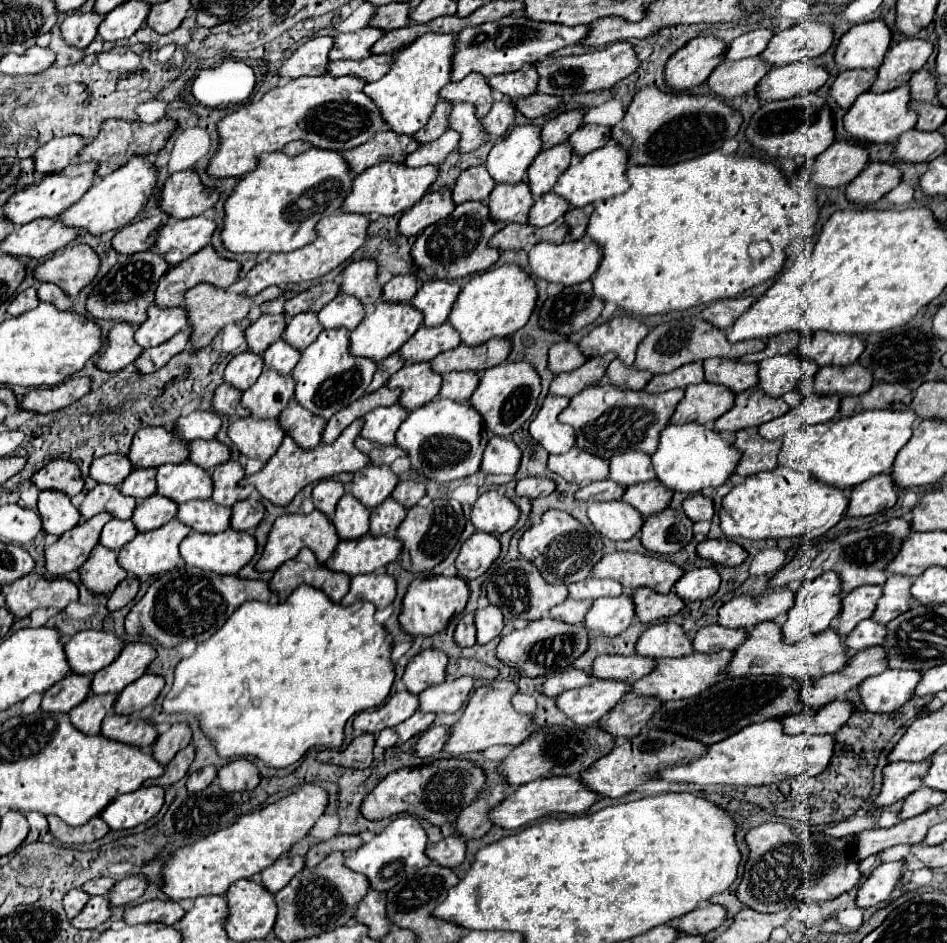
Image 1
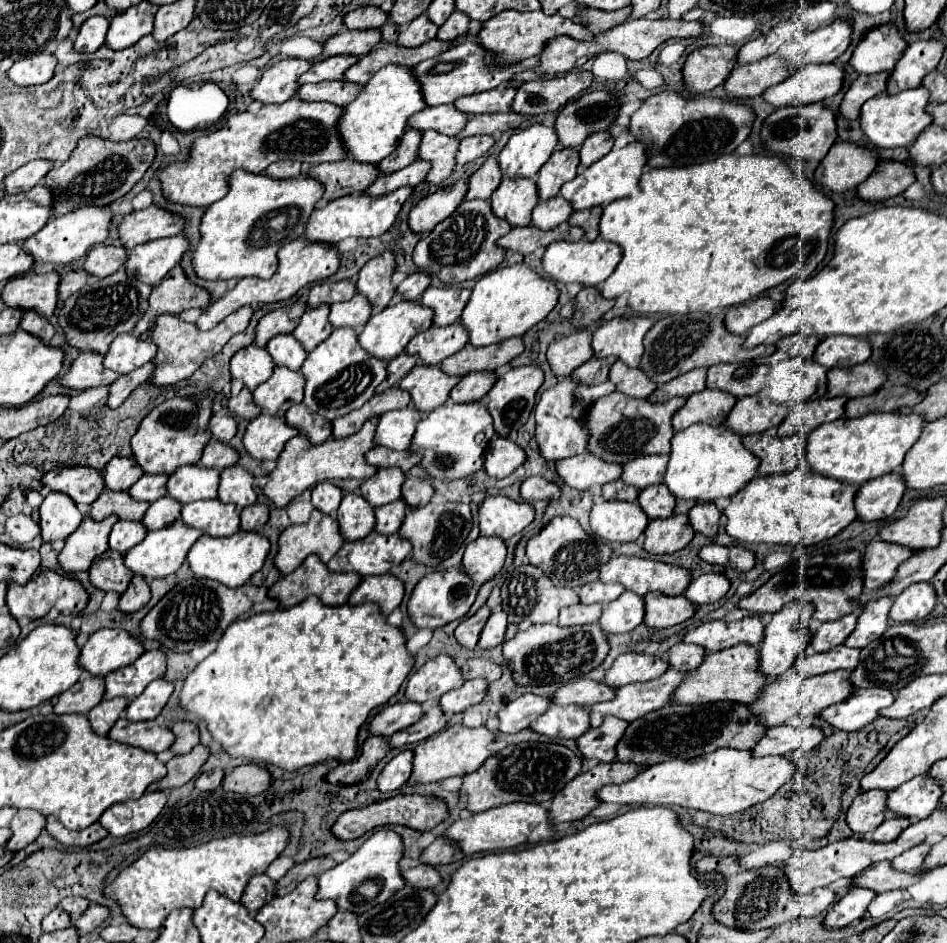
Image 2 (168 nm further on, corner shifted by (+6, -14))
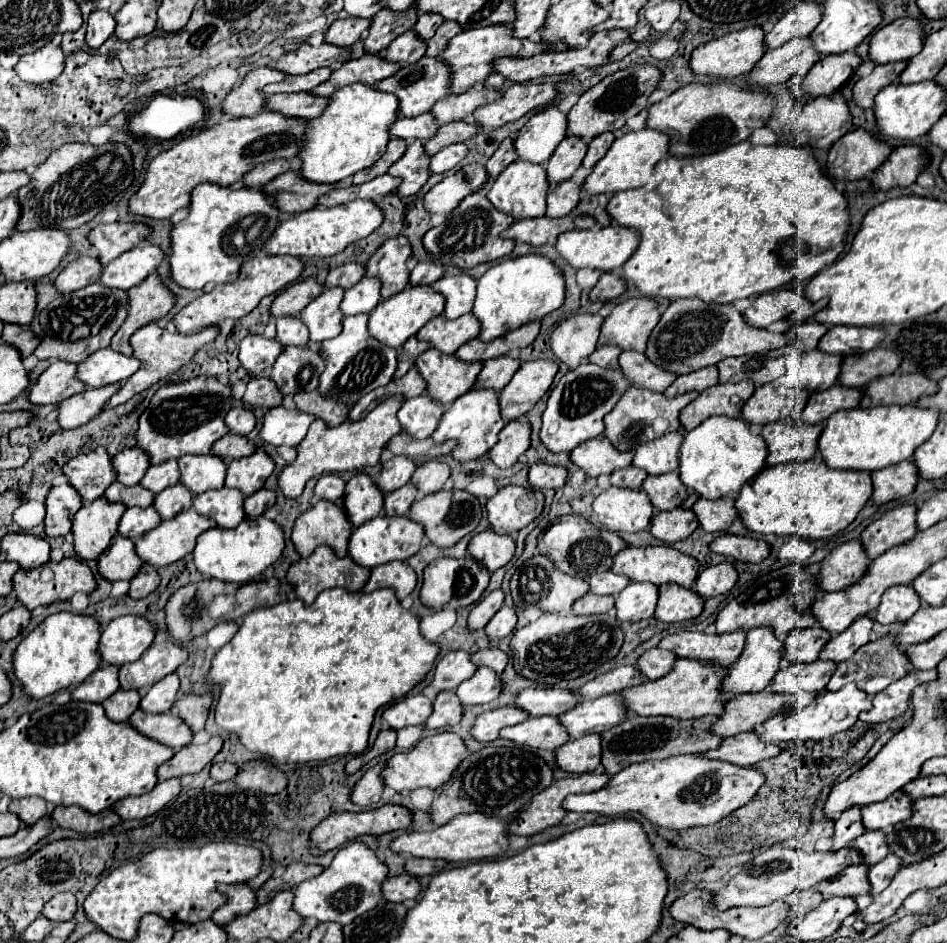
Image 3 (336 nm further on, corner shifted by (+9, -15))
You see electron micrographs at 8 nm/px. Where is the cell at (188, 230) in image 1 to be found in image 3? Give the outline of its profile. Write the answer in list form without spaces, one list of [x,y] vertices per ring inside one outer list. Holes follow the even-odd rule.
[[[140,243],[134,249],[122,253],[118,259],[108,263],[100,275],[100,283],[106,287],[130,289],[142,283],[152,271],[164,261],[164,251],[152,243]]]

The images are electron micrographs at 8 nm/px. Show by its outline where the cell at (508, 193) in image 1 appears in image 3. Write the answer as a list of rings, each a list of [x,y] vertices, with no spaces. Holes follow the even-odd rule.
[[[514,161],[492,183],[492,191],[488,193],[488,199],[498,211],[510,215],[514,221],[520,221],[520,219],[532,219],[532,217],[542,217],[544,215],[546,193],[548,193],[548,181],[546,181],[544,167]]]

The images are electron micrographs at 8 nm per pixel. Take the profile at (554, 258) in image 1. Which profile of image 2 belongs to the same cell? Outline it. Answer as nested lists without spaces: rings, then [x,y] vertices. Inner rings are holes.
[[[601,238],[593,242],[551,242],[543,256],[543,268],[551,280],[565,284],[579,282],[585,286],[597,286],[605,282],[611,276],[611,270],[615,270],[615,262],[619,262],[619,246],[615,246],[613,242],[603,242]]]

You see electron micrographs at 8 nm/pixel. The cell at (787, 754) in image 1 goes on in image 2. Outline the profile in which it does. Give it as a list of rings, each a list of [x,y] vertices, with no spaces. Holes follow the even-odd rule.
[[[723,748],[713,754],[703,754],[691,760],[667,760],[645,768],[633,780],[623,784],[611,784],[597,790],[599,802],[605,804],[661,804],[683,806],[687,810],[703,810],[709,814],[729,816],[747,810],[759,802],[771,798],[795,772],[789,758],[763,756],[755,758],[751,752]]]

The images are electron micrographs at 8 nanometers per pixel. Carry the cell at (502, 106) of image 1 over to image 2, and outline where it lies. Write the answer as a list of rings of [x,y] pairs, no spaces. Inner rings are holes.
[[[473,136],[473,138],[463,138],[459,142],[459,150],[455,154],[455,162],[459,166],[467,164],[467,162],[473,162],[475,158],[483,156],[491,146],[493,146],[493,138],[491,136]]]

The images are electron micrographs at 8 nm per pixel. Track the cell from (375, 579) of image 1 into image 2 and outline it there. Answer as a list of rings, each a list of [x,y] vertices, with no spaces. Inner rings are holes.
[[[375,574],[371,578],[363,578],[363,582],[351,592],[349,604],[375,602],[381,606],[383,614],[389,616],[403,600],[405,584],[393,574]]]

